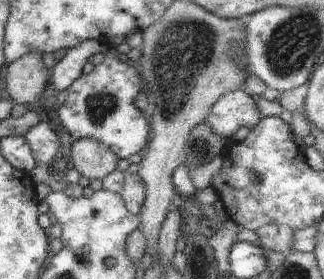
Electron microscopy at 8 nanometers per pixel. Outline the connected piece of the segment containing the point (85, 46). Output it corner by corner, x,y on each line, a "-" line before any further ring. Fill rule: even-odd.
89,39
77,43
73,48
67,49
65,56
52,68
51,83
59,91
69,88
82,75
83,66
87,64
89,58
97,52
105,54
107,50
109,46
98,40

